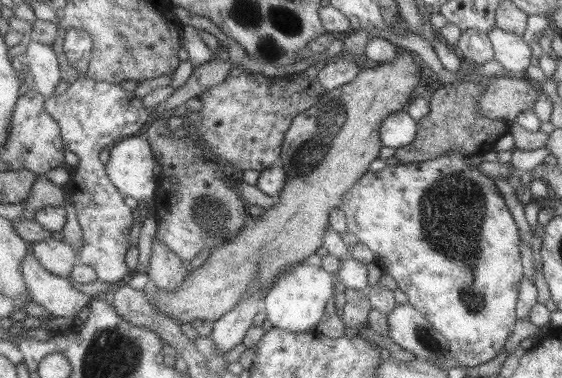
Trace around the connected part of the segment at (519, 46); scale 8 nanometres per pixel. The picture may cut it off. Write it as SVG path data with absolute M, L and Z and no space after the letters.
M494 27L487 32L487 37L493 50L493 59L504 70L518 75L535 62L537 50L526 45L521 36Z

